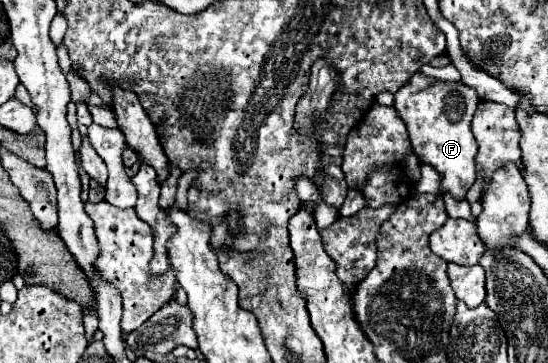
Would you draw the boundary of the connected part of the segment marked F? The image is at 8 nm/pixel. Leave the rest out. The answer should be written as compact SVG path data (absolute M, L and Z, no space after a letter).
M421 72L413 74L405 86L401 86L401 90L395 92L395 108L401 116L401 120L405 122L407 130L409 130L409 138L413 144L413 150L417 154L417 158L425 164L435 166L445 178L443 178L443 192L451 192L455 198L465 198L465 192L473 186L475 182L475 154L477 154L477 142L471 134L471 118L477 110L479 104L479 94L463 84L463 82L443 82L439 78L429 78Z

